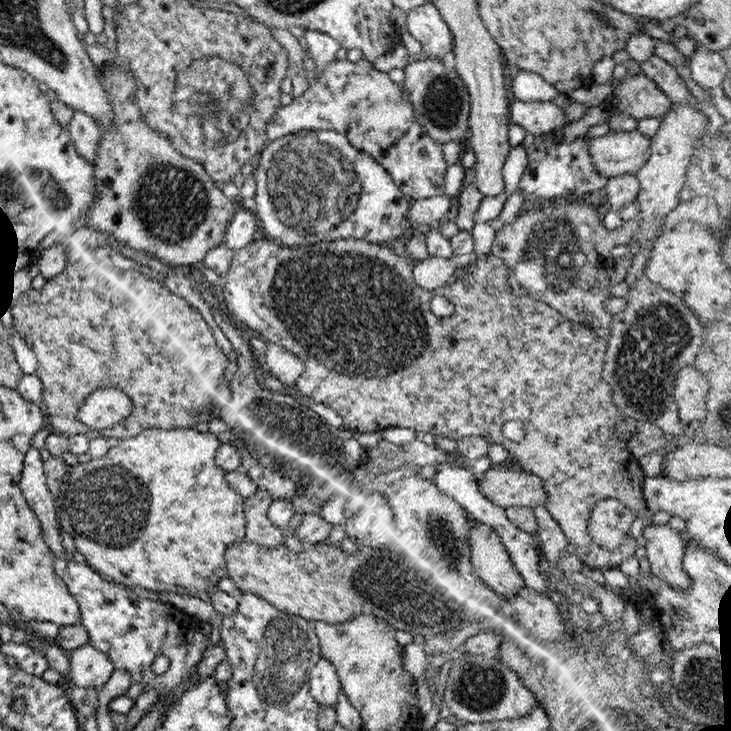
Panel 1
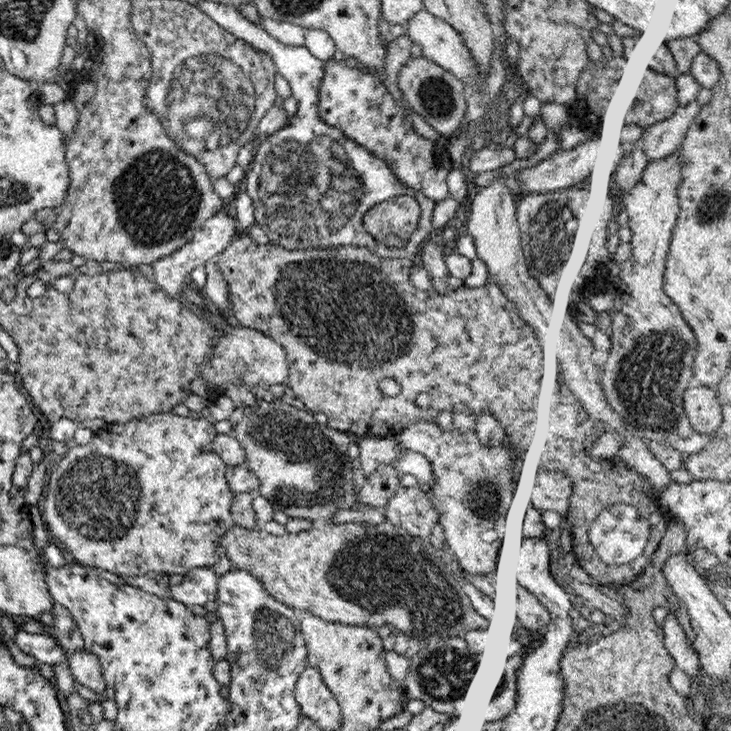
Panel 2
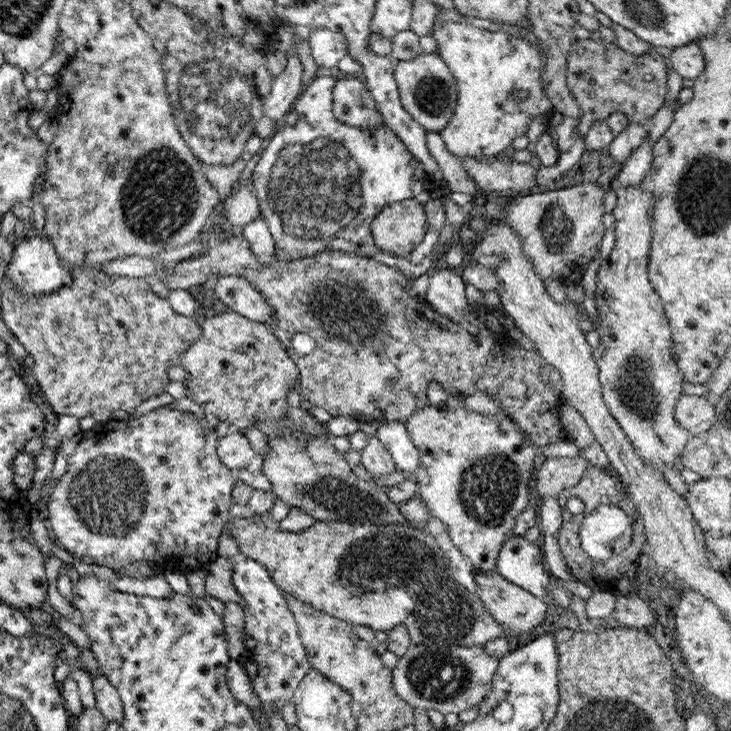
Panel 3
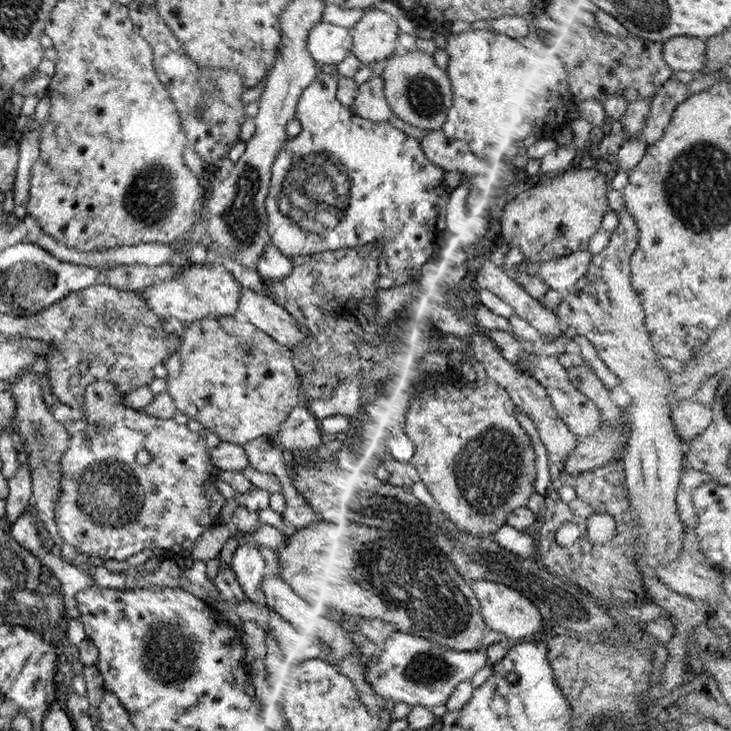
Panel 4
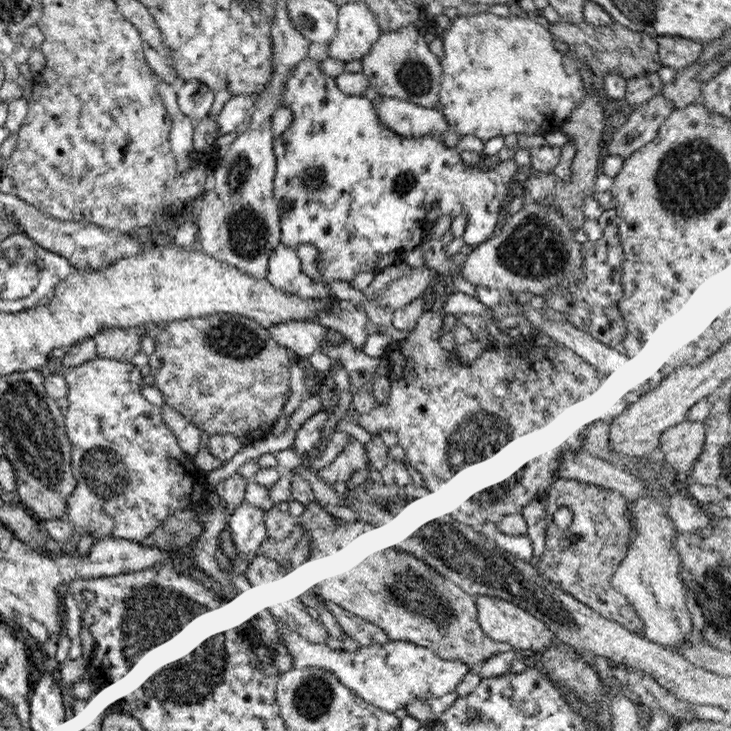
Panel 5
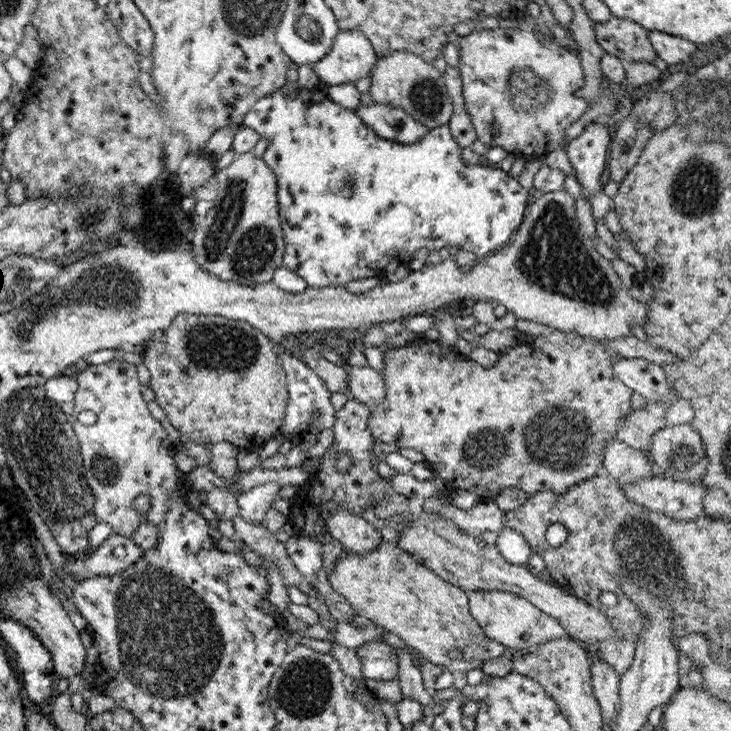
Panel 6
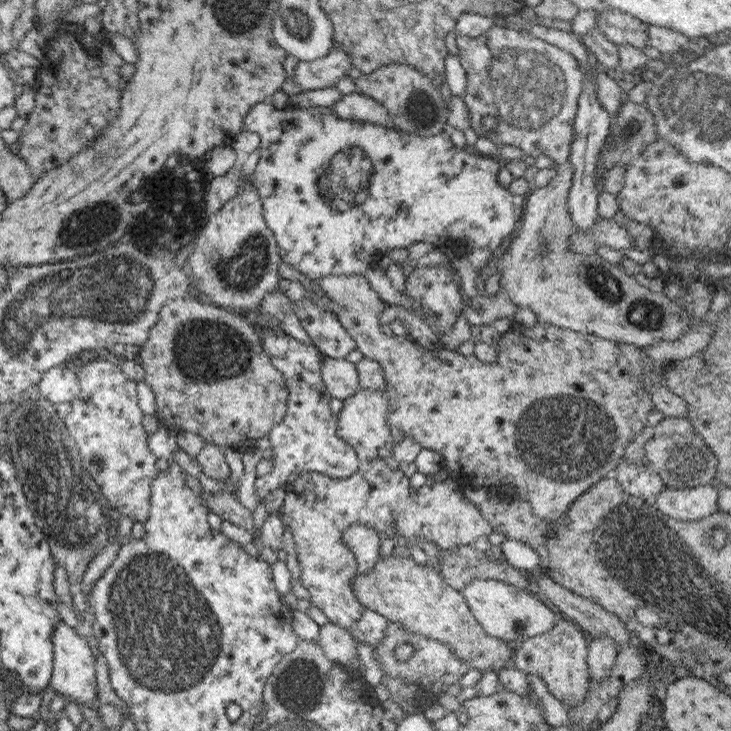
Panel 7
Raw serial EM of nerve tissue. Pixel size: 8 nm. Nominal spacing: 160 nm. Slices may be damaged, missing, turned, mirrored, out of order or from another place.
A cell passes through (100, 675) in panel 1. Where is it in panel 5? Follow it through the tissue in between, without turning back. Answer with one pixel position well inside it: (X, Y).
(120, 730)

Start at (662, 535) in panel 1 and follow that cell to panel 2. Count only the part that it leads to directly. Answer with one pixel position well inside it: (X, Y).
(716, 642)

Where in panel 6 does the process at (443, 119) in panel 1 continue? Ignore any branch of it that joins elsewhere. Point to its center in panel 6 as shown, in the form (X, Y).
(405, 81)

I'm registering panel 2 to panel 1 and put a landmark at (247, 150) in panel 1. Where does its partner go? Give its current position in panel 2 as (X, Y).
(245, 152)

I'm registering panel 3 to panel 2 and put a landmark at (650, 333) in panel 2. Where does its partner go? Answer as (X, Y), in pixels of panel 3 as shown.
(643, 331)

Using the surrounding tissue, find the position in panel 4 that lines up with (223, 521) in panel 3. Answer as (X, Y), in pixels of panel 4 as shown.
(222, 524)

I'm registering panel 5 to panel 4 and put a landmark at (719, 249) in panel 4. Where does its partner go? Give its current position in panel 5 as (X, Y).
(709, 239)

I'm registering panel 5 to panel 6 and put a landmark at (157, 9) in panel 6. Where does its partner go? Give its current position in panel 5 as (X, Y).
(153, 3)

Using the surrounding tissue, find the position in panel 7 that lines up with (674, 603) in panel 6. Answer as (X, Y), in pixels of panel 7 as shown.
(674, 603)

